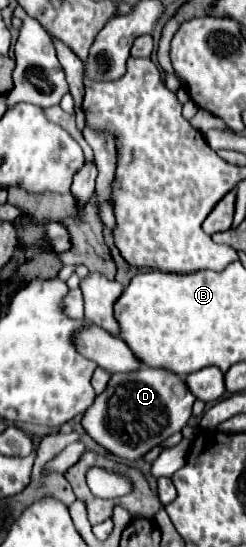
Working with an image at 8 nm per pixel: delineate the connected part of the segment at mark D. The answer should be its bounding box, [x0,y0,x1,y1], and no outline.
[81,366,195,462]

